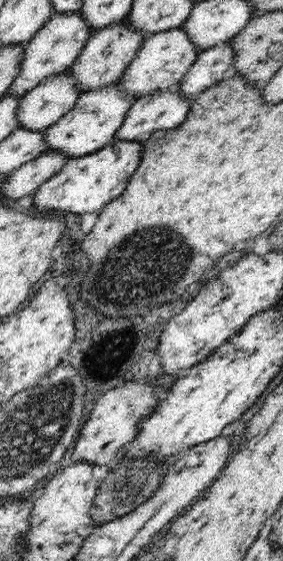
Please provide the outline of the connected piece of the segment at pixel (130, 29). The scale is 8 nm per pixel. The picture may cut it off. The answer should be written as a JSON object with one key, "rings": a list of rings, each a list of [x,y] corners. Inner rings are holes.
{"rings":[[[126,18],[97,29],[89,36],[85,49],[71,66],[71,71],[77,79],[77,87],[81,92],[85,92],[119,81],[123,72],[133,62],[133,58],[137,56],[138,50],[142,48],[141,44],[145,42],[146,37],[146,32],[133,27],[133,23],[126,22]]]}

